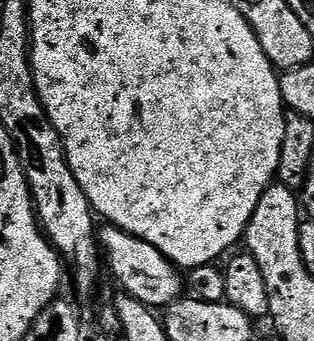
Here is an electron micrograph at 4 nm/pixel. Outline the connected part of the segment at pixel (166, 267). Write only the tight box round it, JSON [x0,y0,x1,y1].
[97,224,184,308]

